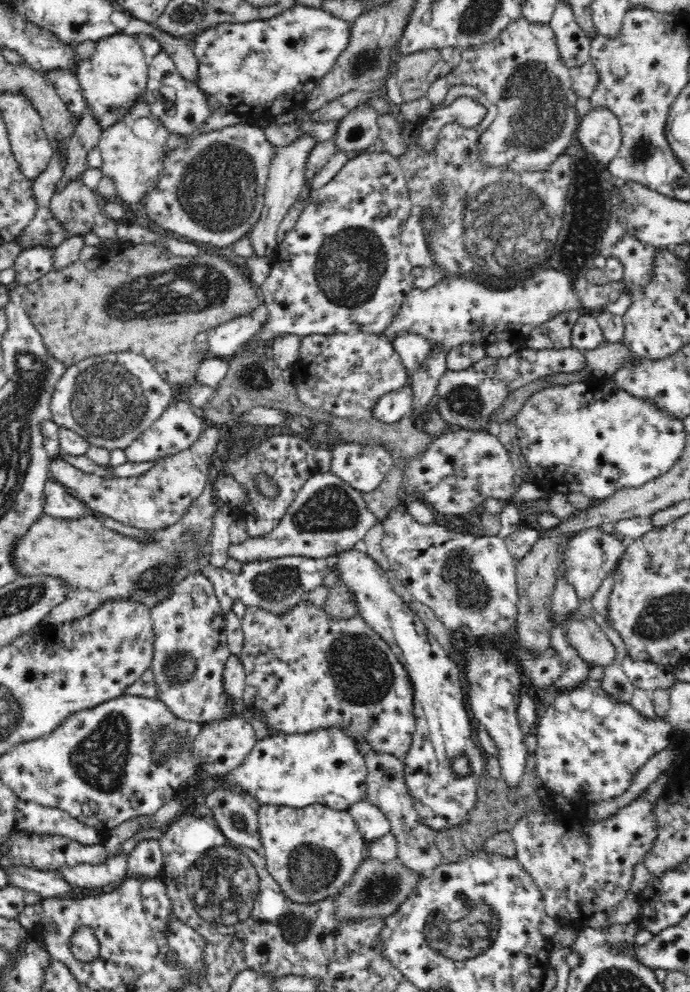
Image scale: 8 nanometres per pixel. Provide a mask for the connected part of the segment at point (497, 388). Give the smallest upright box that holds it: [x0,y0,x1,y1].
[434,348,584,432]

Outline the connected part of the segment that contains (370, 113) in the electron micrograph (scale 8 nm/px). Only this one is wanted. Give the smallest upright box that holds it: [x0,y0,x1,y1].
[332,102,380,154]

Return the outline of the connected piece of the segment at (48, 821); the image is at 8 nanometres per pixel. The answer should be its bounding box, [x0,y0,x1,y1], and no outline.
[15,801,105,846]

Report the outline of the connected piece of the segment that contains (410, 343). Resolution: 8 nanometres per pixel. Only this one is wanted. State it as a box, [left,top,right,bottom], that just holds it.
[391,333,433,373]

